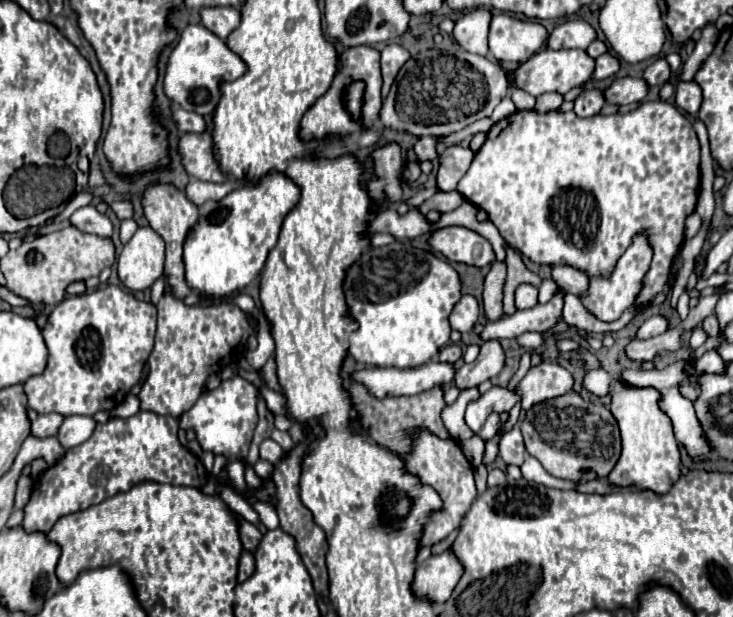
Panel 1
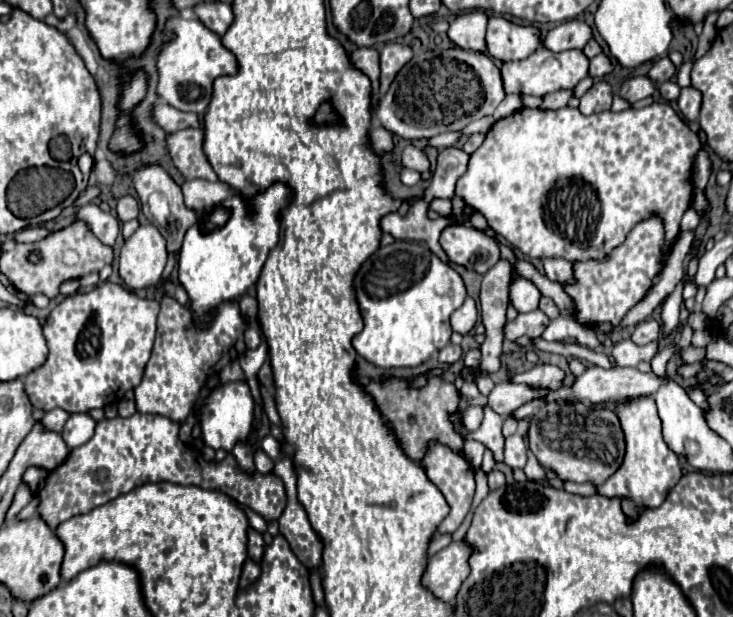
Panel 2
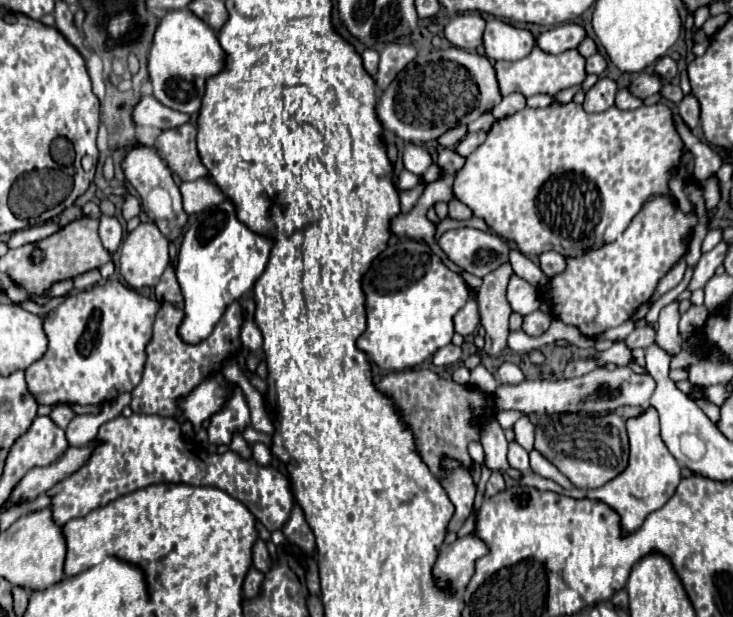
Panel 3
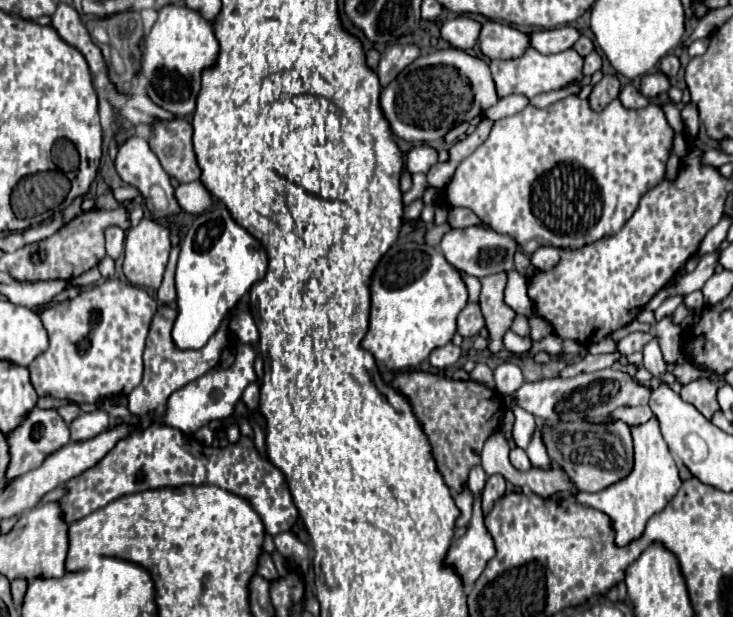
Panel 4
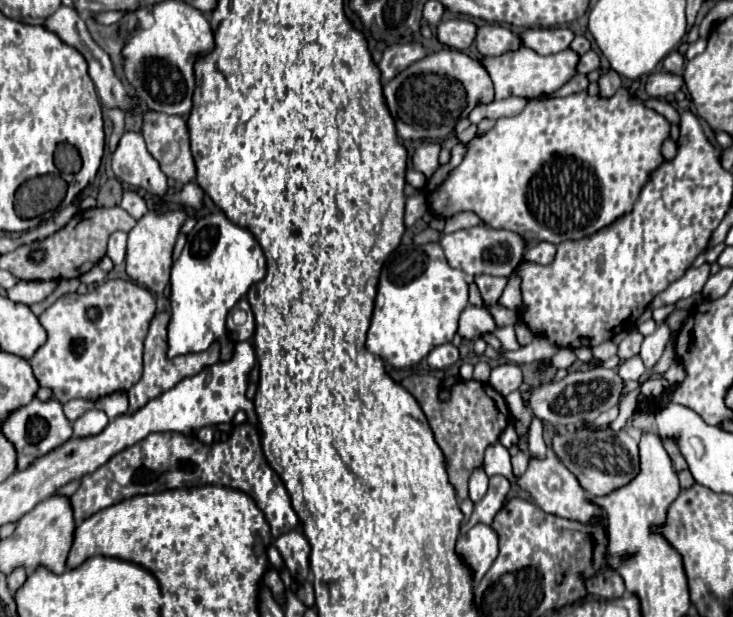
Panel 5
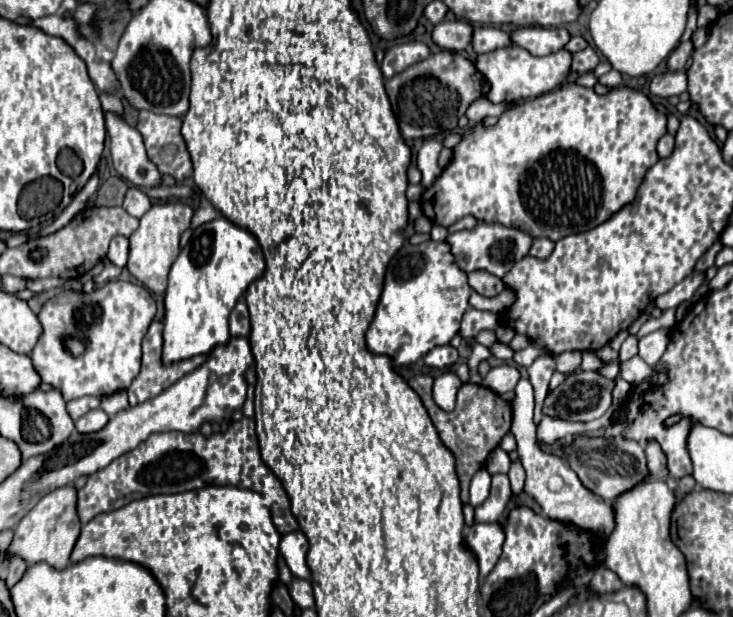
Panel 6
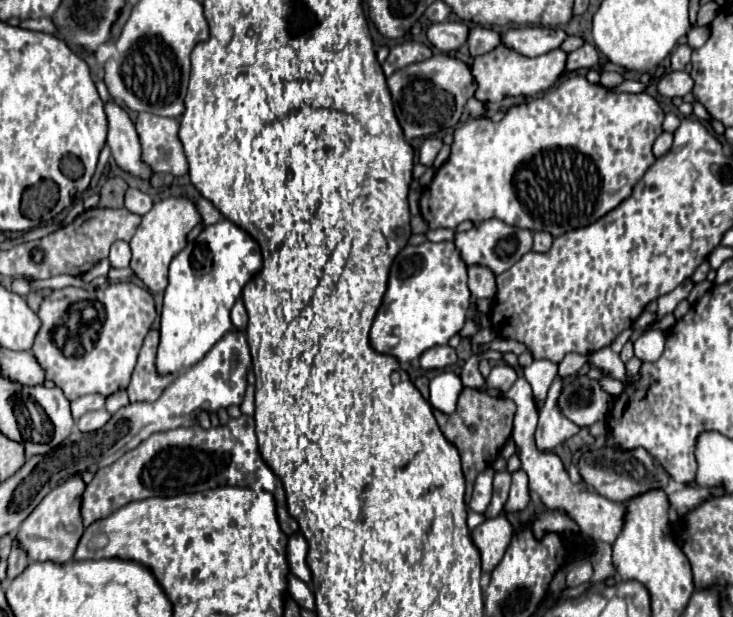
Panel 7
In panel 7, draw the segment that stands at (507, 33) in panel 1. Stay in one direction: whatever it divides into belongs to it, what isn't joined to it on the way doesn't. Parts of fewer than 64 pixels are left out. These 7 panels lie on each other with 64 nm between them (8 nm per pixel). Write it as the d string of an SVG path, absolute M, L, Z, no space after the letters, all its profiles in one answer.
M474 26L470 28L470 36L468 36L468 46L470 46L470 54L472 56L480 56L486 54L490 50L494 50L496 46L502 44L502 38L496 30L492 28L482 28L482 26Z

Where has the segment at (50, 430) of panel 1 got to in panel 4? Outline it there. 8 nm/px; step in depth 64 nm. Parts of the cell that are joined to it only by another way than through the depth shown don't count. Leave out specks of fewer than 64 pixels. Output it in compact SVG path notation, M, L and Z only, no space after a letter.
M66 404L66 406L60 406L60 408L58 408L58 416L60 416L66 424L70 424L78 414L80 414L80 410L78 410L76 404Z

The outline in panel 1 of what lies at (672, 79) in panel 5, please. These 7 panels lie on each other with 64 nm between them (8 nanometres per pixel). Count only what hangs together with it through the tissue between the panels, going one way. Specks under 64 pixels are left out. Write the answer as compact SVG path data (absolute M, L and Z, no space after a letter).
M626 76L626 78L616 78L604 90L604 98L606 98L606 104L622 106L622 104L640 102L646 96L646 92L648 92L648 88L646 88L646 84L644 84L642 78Z

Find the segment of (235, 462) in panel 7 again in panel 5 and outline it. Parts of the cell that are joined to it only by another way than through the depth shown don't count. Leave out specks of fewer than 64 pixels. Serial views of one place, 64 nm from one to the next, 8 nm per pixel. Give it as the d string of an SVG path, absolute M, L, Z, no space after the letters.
M248 422L236 426L226 442L214 444L204 444L196 436L184 436L180 432L152 432L142 442L136 442L132 448L124 448L112 456L96 472L82 476L80 488L70 496L70 506L74 512L74 522L80 524L98 510L118 504L130 496L154 494L160 492L160 488L172 490L206 484L228 486L254 498L258 508L264 512L274 538L298 526L298 516L290 504L288 490L280 476L266 462L258 432Z

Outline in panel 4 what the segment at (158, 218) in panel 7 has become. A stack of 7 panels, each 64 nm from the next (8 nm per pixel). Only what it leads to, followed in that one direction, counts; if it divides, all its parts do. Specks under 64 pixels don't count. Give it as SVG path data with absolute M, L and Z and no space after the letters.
M142 218L142 222L136 228L128 230L126 242L124 242L124 276L128 278L128 282L132 286L138 288L160 288L162 282L162 274L168 262L168 254L170 254L170 228L168 224L160 224L158 220L152 218Z

